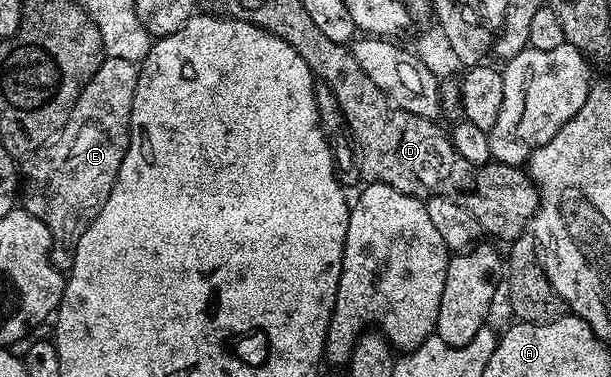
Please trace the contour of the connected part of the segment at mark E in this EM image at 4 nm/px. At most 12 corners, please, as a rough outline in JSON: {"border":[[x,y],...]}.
{"border":[[106,58],[19,166],[67,272],[129,147],[138,63]]}

